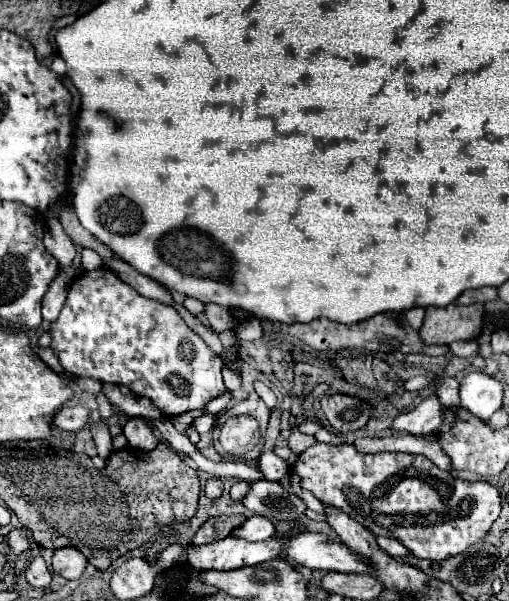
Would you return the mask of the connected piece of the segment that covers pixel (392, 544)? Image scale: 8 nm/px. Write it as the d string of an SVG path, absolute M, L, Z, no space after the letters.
M378 538L378 546L380 546L384 552L392 554L394 558L410 556L410 550L404 548L404 546L402 546L398 540L394 540L394 538Z

